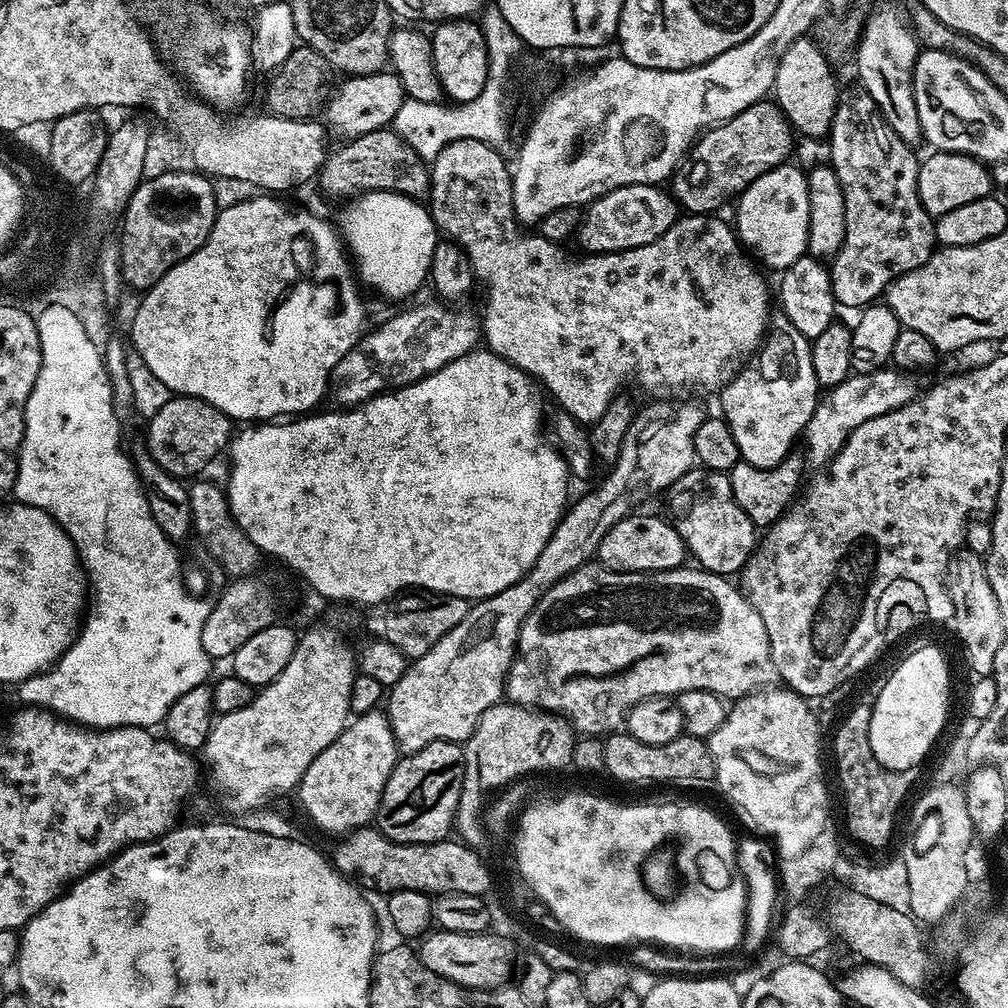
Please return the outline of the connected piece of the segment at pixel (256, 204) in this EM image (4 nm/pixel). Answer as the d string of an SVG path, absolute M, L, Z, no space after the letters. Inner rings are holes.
M256 194L260 196L252 196L249 200L240 200L237 204L232 204L229 208L221 207L216 214L216 221L214 226L210 230L210 234L206 238L206 242L198 249L194 250L194 254L190 254L185 260L179 260L179 262L171 268L164 277L162 277L154 287L147 289L143 293L140 305L138 306L136 313L132 318L130 325L130 331L132 331L132 344L131 347L138 355L141 356L142 361L146 362L146 366L150 368L152 374L164 382L166 386L178 396L193 396L199 400L204 400L210 406L214 406L218 410L222 410L228 419L233 422L239 422L239 420L248 420L244 422L272 422L277 418L288 418L293 414L308 414L317 407L316 403L323 398L324 395L329 395L330 381L332 378L332 371L338 366L338 362L342 362L342 358L346 358L346 354L350 354L353 348L360 343L360 337L365 335L366 327L364 328L364 300L360 297L362 293L361 285L358 283L357 277L354 275L354 264L350 259L349 253L346 251L346 245L338 231L337 225L332 224L328 220L323 220L320 216L315 216L312 212L307 212L304 208L295 208L292 204L287 204L284 198L277 198L272 194Z

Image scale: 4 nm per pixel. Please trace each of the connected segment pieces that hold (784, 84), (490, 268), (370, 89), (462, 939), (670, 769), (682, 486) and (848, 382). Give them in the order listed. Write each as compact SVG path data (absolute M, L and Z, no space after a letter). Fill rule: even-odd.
M808 36L800 37L787 47L778 64L772 94L777 107L799 135L802 133L812 138L822 138L832 129L840 84L836 82L832 68L828 64L829 57L810 39L812 38Z
M477 140L450 142L450 146L443 148L430 164L432 220L447 239L456 241L464 249L464 253L470 258L473 277L488 287L488 301L484 304L484 316L482 315L482 340L483 343L488 343L485 344L487 351L504 357L509 364L518 366L541 385L544 383L548 387L549 394L560 403L559 407L574 417L577 425L591 426L598 418L602 418L602 414L606 414L606 406L610 406L610 402L621 395L623 388L620 387L627 380L633 380L644 392L656 392L652 394L680 394L683 393L680 392L683 388L719 389L730 379L728 367L736 363L739 365L760 347L770 327L768 311L774 308L774 296L773 293L772 296L768 293L768 284L764 281L763 274L751 264L753 261L746 255L729 221L727 224L726 221L719 220L719 215L716 214L684 214L674 221L670 230L666 230L666 234L654 238L654 242L646 246L627 248L621 252L580 254L575 260L572 256L564 256L563 250L560 249L563 247L557 241L548 240L539 234L527 236L524 233L527 231L516 219L516 212L512 208L512 173L509 165L504 164L507 164L505 157L495 148L482 142Z
M391 70L365 76L349 76L341 81L329 95L322 109L322 116L327 127L333 133L341 132L344 138L355 138L379 128L388 128L406 99L402 82Z
M432 930L419 941L420 961L434 974L463 988L503 988L512 976L512 949L514 944L506 937L491 931L478 934L454 934L443 930Z
M624 730L604 740L604 772L628 784L636 784L639 780L681 780L684 784L704 784L716 778L707 739L685 734L662 746L646 746Z
M703 466L693 467L691 472L682 474L678 482L674 482L666 490L668 496L668 512L670 523L676 527L683 547L687 549L697 565L706 572L713 572L719 576L729 578L743 573L744 566L748 562L749 556L756 551L758 547L758 529L756 525L750 522L750 518L734 502L734 490L730 490L730 478L727 472L713 472L712 469Z
M885 366L872 372L850 374L838 386L827 389L817 399L816 409L802 437L803 443L808 443L807 463L811 467L813 464L813 469L823 469L838 454L838 450L842 450L846 438L862 426L862 422L870 422L870 418L878 418L915 400L918 395L916 379L915 375L895 366Z

